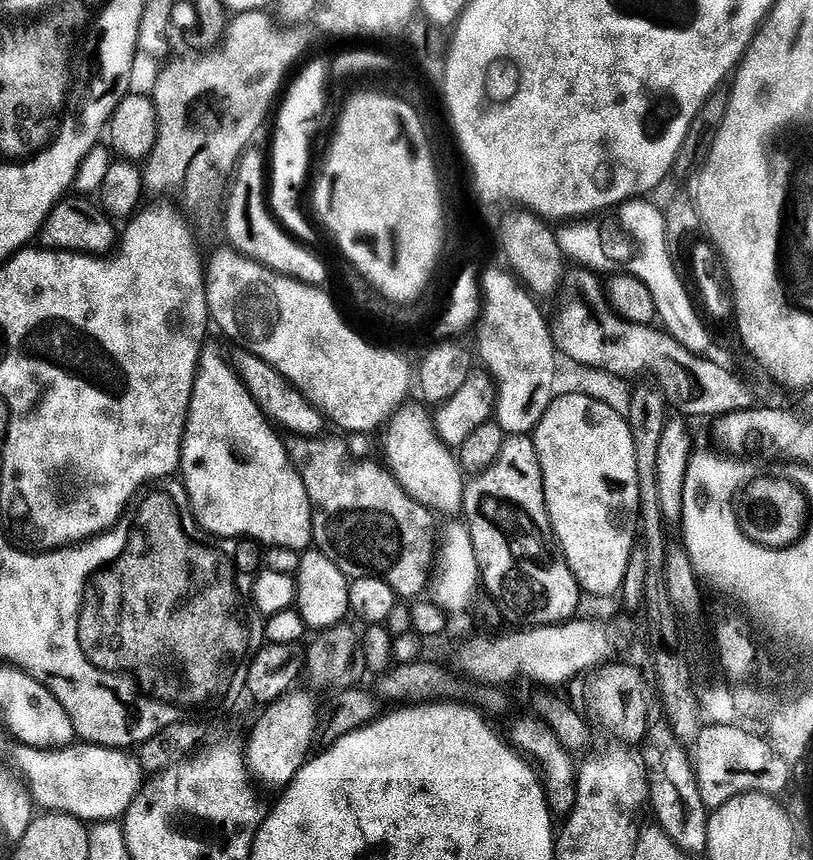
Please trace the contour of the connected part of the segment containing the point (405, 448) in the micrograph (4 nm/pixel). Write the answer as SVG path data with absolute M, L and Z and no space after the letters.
M404 410L397 412L387 425L388 441L384 444L385 450L388 451L387 467L401 486L408 491L410 498L414 498L422 506L431 508L433 513L458 511L460 503L465 503L466 500L466 476L464 480L463 474L460 473L461 465L458 463L457 457L453 455L447 446L440 442L435 431L430 430L429 417L427 420L420 412L408 417L406 413L407 411Z

